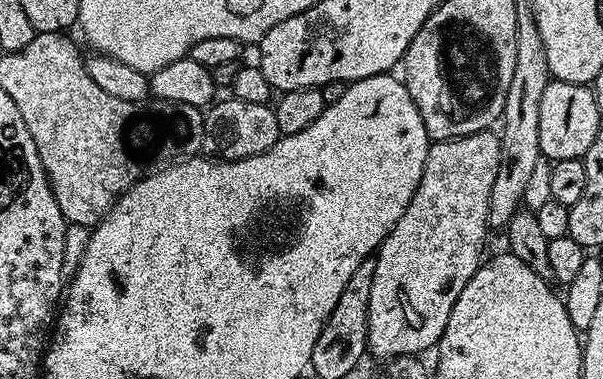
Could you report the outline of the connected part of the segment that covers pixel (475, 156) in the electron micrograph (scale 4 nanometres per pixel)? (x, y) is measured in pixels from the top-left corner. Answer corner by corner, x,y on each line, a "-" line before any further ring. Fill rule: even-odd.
487,131
485,133
473,133
467,137
457,137
451,141
435,141
431,144
428,159
424,163
424,175
416,187
416,195
412,195
412,203
408,203
404,215
400,215
396,227
392,227
390,234
383,239
382,244
376,250
376,256
373,258
374,274
372,275
372,295
368,295
368,335
366,336
366,344
369,352
375,358
389,359
392,357
422,355
425,354
425,349
433,350
439,339
442,338
442,332
448,323
448,315
452,315
452,307
456,307
456,299
460,299
460,291
464,291
468,279
472,279
472,275
484,260
482,244
486,241
486,233
488,234
486,223
488,219
488,195
490,194
492,182
496,179
496,167
500,163
500,143
498,139
499,134
497,132

